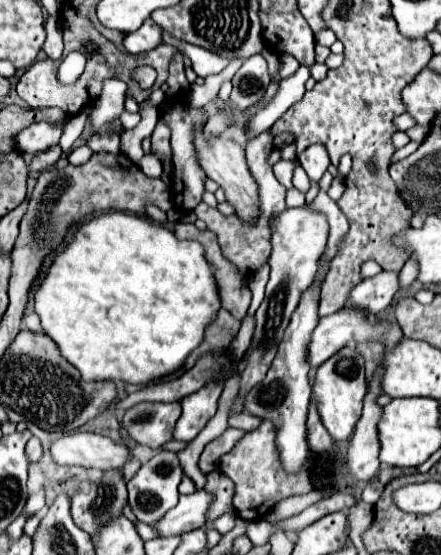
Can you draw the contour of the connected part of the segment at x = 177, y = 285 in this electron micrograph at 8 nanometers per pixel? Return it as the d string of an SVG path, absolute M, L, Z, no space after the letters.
M108 211L108 213L96 215L88 223L80 225L72 243L60 255L56 255L52 267L48 269L46 279L36 289L36 313L42 321L46 335L56 341L64 359L70 361L80 371L84 381L126 381L134 385L146 385L150 381L156 381L160 377L166 377L182 369L186 357L204 341L204 331L216 319L218 309L220 309L220 297L218 297L216 277L212 273L212 265L204 255L204 247L198 241L178 239L170 229L156 225L150 219L136 217L132 213L122 213L122 211Z

